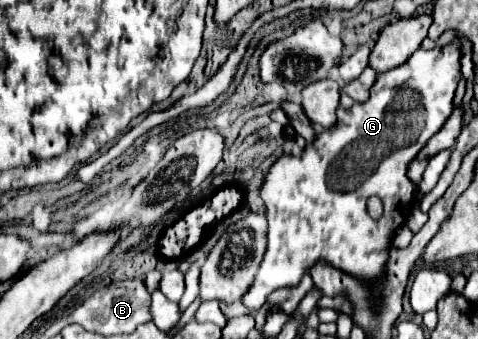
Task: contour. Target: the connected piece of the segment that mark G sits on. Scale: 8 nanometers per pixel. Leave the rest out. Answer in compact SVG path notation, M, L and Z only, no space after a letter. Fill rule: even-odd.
M451 43L435 49L417 49L403 65L387 73L379 73L371 95L365 103L355 103L343 115L343 107L337 109L337 125L317 134L301 155L281 155L267 171L261 185L261 199L267 209L269 221L269 245L257 277L245 293L243 303L251 309L259 309L269 293L299 285L301 277L309 269L323 261L359 281L371 289L379 289L385 281L385 269L389 259L391 239L397 229L405 223L405 211L413 203L417 193L417 183L407 177L408 165L419 151L427 145L429 137L441 129L453 111L455 89L461 81L461 47ZM377 195L383 201L385 213L379 221L371 219L367 213L367 199Z

